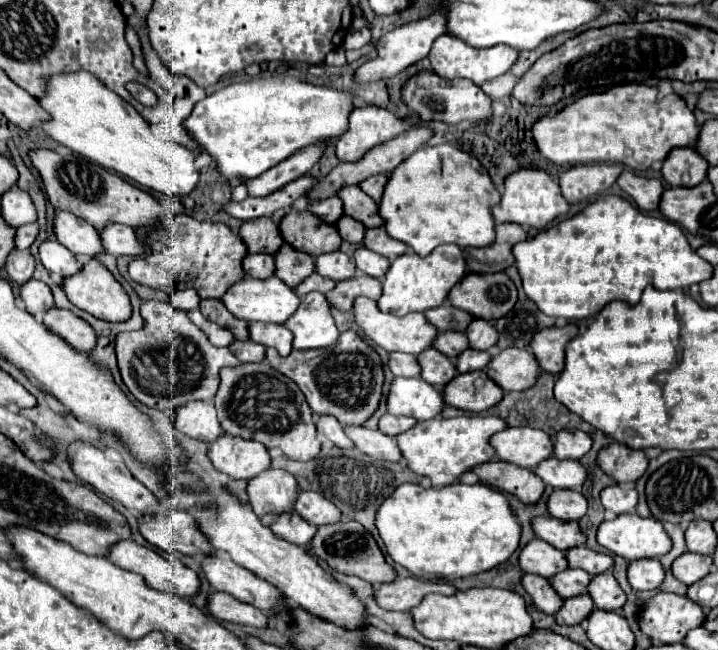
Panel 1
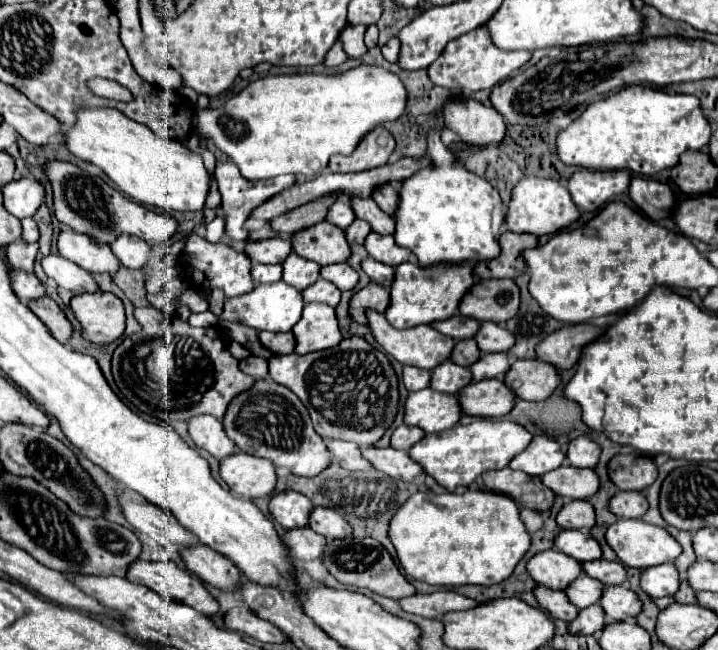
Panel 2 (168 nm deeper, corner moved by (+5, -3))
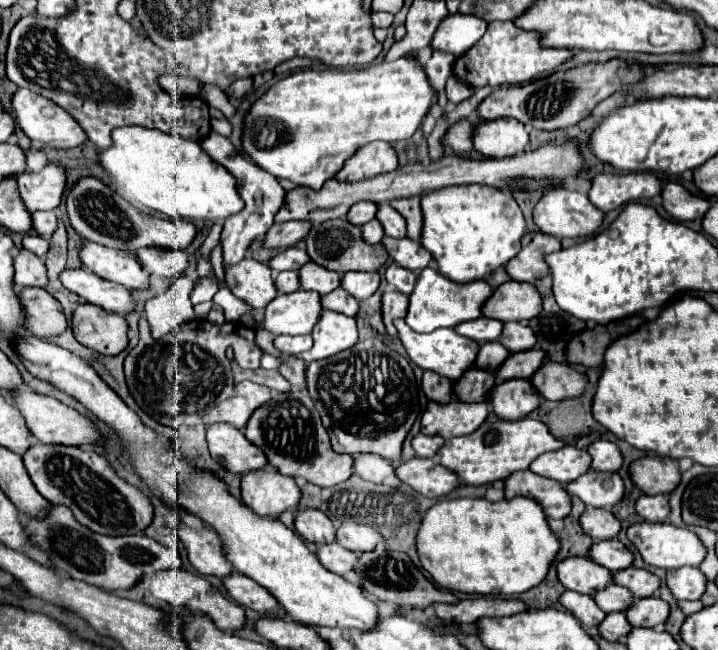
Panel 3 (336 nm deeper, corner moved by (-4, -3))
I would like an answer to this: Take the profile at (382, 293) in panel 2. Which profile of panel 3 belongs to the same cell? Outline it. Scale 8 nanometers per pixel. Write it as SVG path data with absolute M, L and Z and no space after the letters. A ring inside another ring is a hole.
M388 290L382 296L382 314L384 314L384 324L390 336L396 336L396 328L394 328L394 318L404 318L408 312L408 296L396 292L396 290Z

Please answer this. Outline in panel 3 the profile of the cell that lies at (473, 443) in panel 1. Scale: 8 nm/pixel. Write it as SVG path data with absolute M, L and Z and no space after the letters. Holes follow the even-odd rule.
M520 418L520 420L496 420L484 422L476 432L460 438L450 438L438 454L440 464L450 468L460 476L460 480L468 486L492 484L496 480L506 480L510 474L528 470L532 460L536 460L544 452L560 450L566 442L558 440L550 434L548 426L540 420Z

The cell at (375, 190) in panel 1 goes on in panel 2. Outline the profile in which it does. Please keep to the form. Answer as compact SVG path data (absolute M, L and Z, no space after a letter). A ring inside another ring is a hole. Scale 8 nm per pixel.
M383 184L383 188L375 188L375 192L371 196L383 212L387 212L387 214L395 212L395 208L397 208L397 188L393 188L393 184Z

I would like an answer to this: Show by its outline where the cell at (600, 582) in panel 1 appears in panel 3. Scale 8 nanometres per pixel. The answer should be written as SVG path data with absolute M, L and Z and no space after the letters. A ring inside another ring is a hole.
M642 598L632 608L626 610L626 616L632 626L656 628L662 626L670 616L670 604L662 598Z

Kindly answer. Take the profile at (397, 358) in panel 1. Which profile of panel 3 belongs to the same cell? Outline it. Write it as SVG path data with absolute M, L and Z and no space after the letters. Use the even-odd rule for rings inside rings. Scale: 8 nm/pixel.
M424 372L424 378L422 378L422 388L424 388L424 394L432 400L432 402L440 402L440 404L446 404L452 400L452 394L454 394L454 384L436 374L436 372Z

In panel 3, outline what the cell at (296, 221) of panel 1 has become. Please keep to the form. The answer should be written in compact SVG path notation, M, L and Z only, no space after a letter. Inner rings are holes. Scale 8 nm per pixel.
M344 218L326 220L324 224L314 224L308 238L306 238L306 252L312 258L312 262L316 262L318 266L322 266L326 270L340 272L340 274L346 274L350 270L376 272L388 260L388 252L382 244L376 244L376 246L366 244L362 238L360 226L354 226Z

